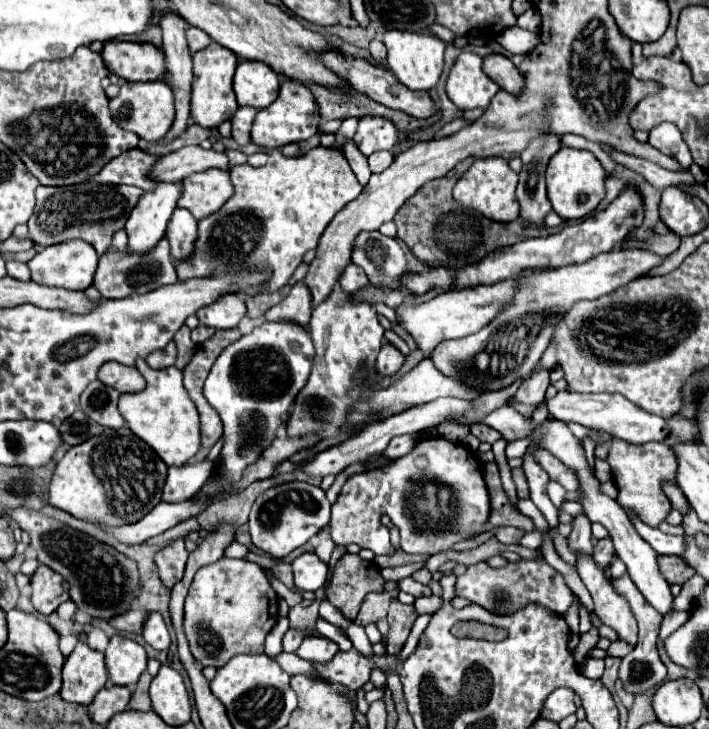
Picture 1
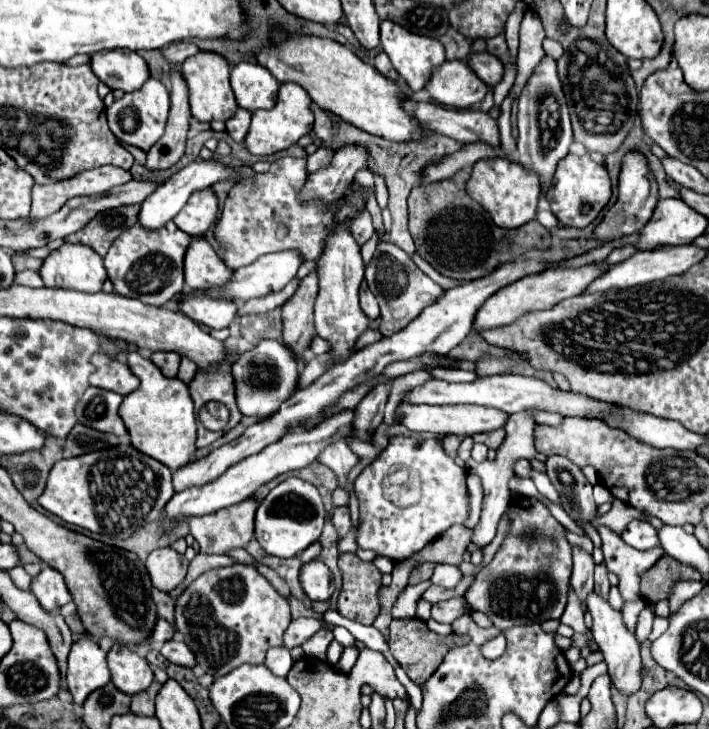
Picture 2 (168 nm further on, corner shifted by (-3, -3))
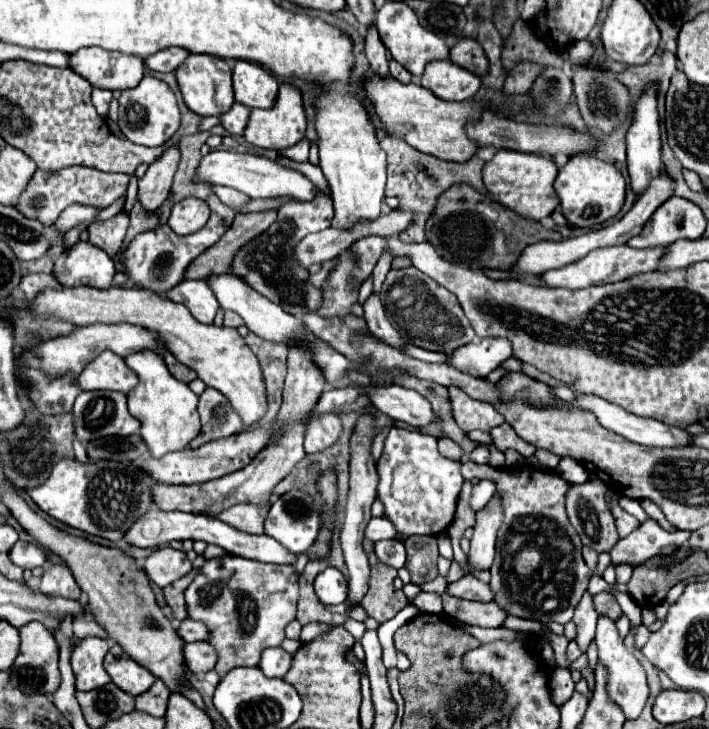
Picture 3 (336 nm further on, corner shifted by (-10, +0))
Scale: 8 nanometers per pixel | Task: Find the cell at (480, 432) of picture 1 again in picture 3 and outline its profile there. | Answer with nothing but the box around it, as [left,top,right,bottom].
[491,423,535,459]

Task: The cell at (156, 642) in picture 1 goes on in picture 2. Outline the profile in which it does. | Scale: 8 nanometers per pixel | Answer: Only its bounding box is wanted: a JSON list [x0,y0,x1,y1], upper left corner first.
[160,640,196,666]

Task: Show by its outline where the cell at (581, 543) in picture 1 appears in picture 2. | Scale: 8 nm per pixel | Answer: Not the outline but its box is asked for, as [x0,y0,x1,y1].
[570,546,594,608]

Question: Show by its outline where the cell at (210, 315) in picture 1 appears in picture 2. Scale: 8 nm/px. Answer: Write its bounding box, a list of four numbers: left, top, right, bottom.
[180,294,238,330]

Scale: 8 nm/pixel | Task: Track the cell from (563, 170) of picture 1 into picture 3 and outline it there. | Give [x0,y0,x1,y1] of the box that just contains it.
[555,155,625,229]

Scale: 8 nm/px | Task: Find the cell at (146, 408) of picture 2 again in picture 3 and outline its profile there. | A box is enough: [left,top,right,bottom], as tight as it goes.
[125,351,199,457]

